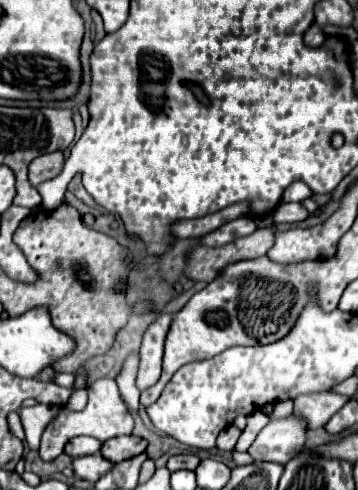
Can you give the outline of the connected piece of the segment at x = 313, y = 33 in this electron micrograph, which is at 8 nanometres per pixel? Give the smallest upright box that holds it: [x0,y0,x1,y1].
[304,23,324,47]

